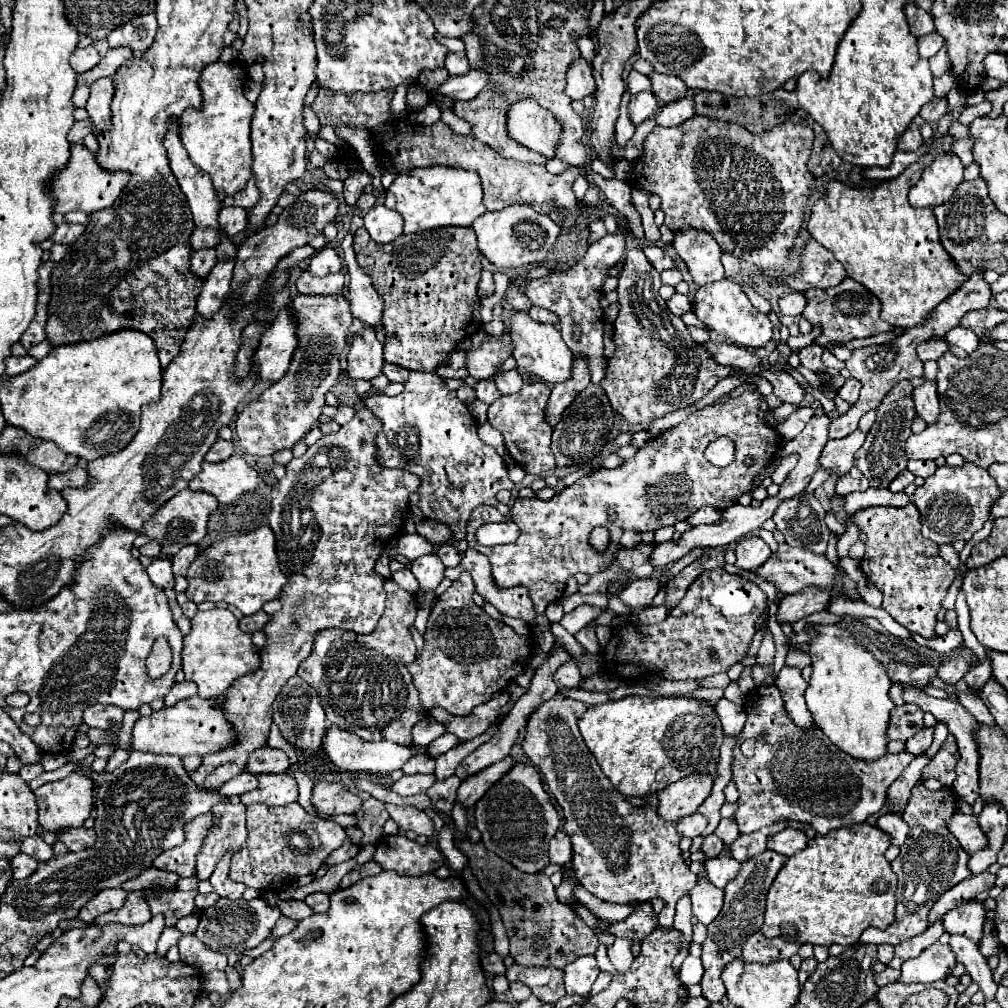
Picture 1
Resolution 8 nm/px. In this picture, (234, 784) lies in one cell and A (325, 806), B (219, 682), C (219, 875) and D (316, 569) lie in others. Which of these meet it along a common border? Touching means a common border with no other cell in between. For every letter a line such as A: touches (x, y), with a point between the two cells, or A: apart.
A: apart
B: apart
C: apart
D: touches (230, 779)

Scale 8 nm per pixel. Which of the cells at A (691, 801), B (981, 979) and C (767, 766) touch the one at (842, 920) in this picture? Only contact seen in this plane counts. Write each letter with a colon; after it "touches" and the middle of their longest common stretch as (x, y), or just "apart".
A: apart
B: apart
C: touches (841, 827)

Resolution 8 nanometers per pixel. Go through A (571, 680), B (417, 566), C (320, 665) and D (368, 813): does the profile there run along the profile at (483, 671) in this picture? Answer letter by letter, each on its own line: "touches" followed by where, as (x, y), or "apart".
A: apart
B: touches (428, 617)
C: touches (415, 685)
D: apart

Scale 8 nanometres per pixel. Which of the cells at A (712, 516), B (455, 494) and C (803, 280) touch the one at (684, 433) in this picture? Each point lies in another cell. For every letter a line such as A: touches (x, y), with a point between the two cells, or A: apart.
A: touches (703, 506)
B: touches (481, 505)
C: apart

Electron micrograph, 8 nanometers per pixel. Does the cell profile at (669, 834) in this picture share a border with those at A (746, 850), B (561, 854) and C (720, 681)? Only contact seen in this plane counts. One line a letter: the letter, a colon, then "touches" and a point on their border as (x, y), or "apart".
A: apart
B: touches (570, 843)
C: apart

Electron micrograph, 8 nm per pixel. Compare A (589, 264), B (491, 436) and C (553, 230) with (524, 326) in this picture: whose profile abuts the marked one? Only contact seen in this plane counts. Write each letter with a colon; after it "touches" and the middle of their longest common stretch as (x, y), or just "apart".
A: touches (566, 343)
B: apart
C: apart

